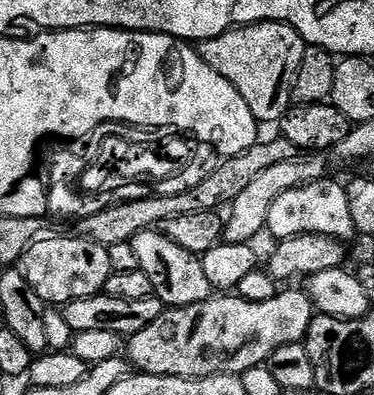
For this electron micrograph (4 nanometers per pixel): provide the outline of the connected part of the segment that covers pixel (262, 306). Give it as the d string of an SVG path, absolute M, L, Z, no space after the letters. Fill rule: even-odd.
M285 287L278 292L275 299L267 299L263 303L251 303L247 299L236 295L214 295L208 297L203 303L195 303L187 307L179 307L178 309L169 307L166 308L160 315L159 319L155 319L155 323L151 323L147 327L143 327L143 331L133 334L127 341L127 357L131 362L134 370L142 373L150 373L156 377L182 377L183 379L191 379L192 377L215 377L218 375L240 375L251 371L251 367L263 365L268 362L269 357L275 351L279 351L279 347L284 345L299 345L304 342L307 331L311 327L315 310L313 308L313 300L309 298L308 292L304 288L289 289L293 287Z

